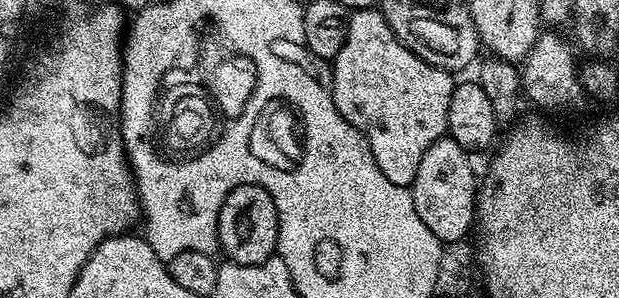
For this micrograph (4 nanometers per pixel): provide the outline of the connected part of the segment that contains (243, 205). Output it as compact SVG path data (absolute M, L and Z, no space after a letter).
M256 183L235 187L228 193L216 222L216 238L225 260L238 265L258 265L277 254L278 213L274 201L266 189Z

